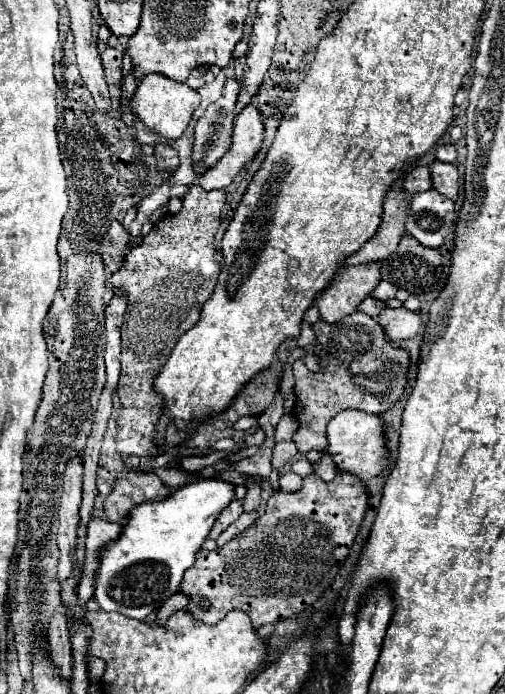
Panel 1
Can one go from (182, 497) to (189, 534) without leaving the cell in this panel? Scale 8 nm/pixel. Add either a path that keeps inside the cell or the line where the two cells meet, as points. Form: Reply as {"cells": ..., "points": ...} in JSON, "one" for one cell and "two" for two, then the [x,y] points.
{"cells":"one","points":[[183,516]]}

